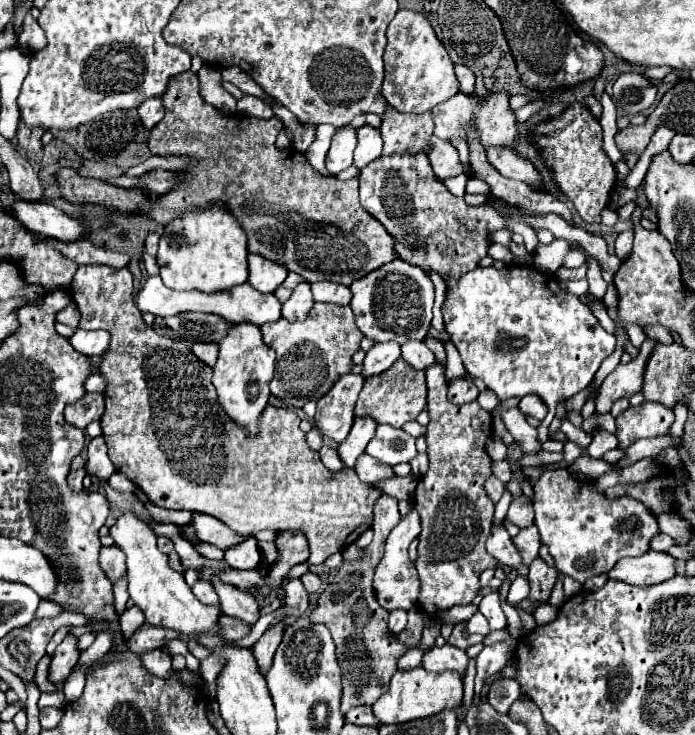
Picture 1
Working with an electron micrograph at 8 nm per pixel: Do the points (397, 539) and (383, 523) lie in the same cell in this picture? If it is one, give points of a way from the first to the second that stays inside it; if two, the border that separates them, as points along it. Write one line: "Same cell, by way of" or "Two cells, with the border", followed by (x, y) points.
Two cells, with the border (374, 589), (375, 565), (378, 565), (379, 561), (382, 560), (388, 534), (390, 534), (394, 526), (398, 524), (399, 519), (401, 519)

